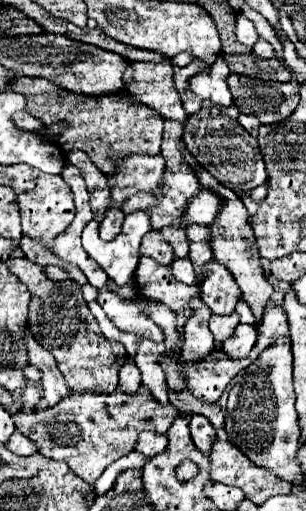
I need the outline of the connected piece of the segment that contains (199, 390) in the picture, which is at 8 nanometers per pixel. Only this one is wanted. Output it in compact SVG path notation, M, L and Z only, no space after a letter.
M215 348L213 354L193 366L185 366L185 380L187 380L187 388L193 392L193 396L197 396L199 400L207 400L207 402L217 402L219 396L223 394L225 386L231 380L225 380L223 376L223 366L229 364L229 360L225 360L221 348Z

